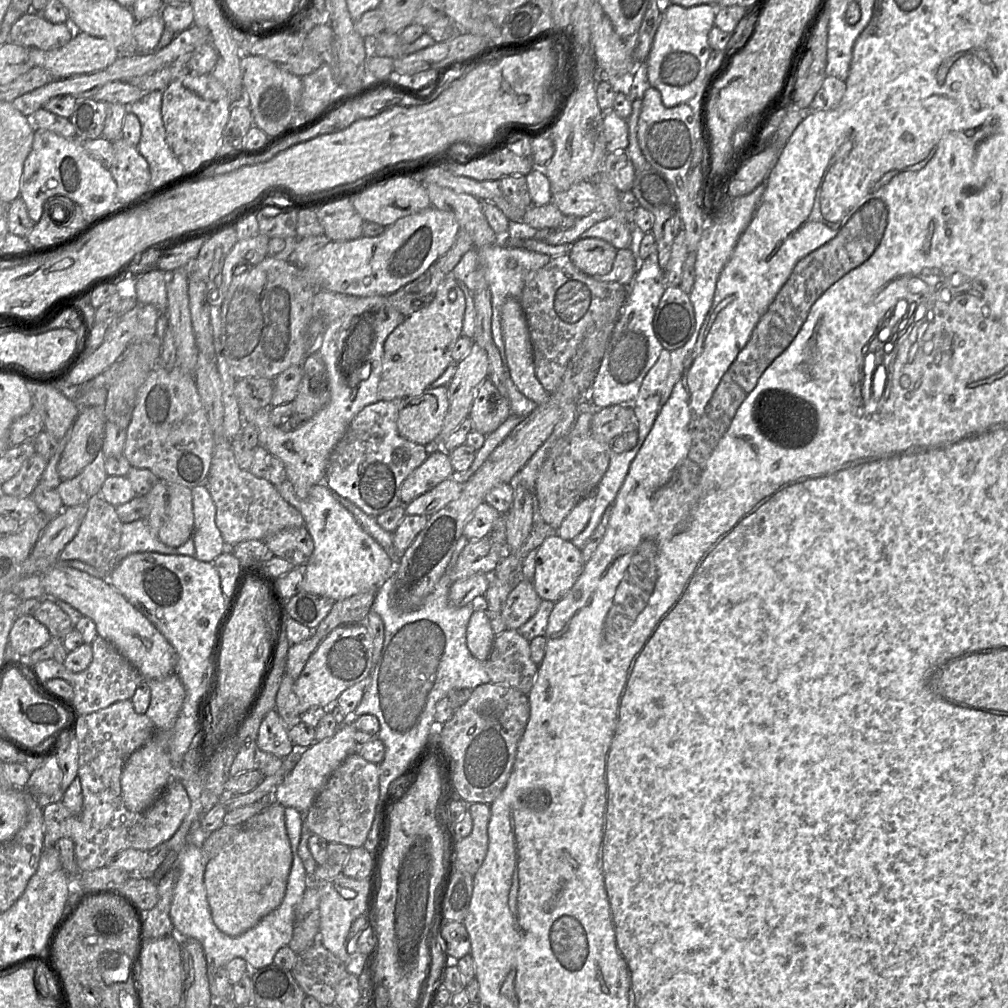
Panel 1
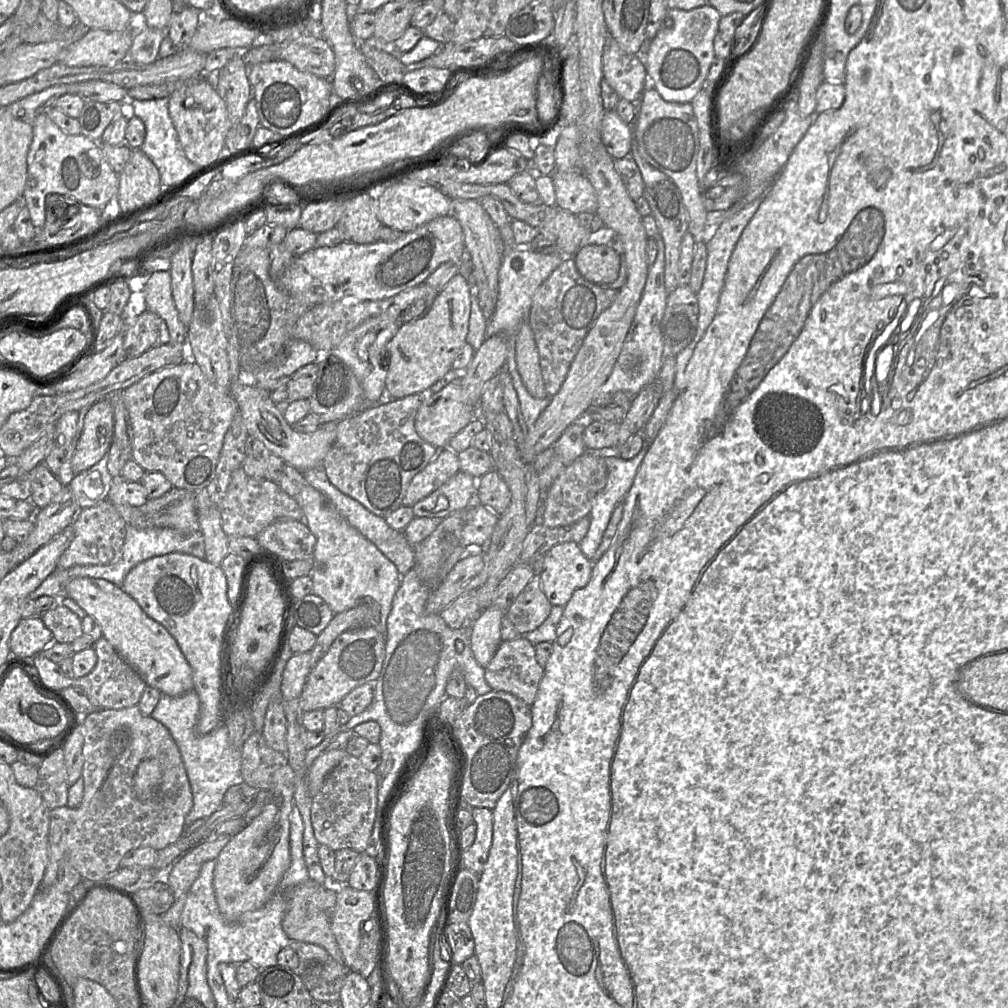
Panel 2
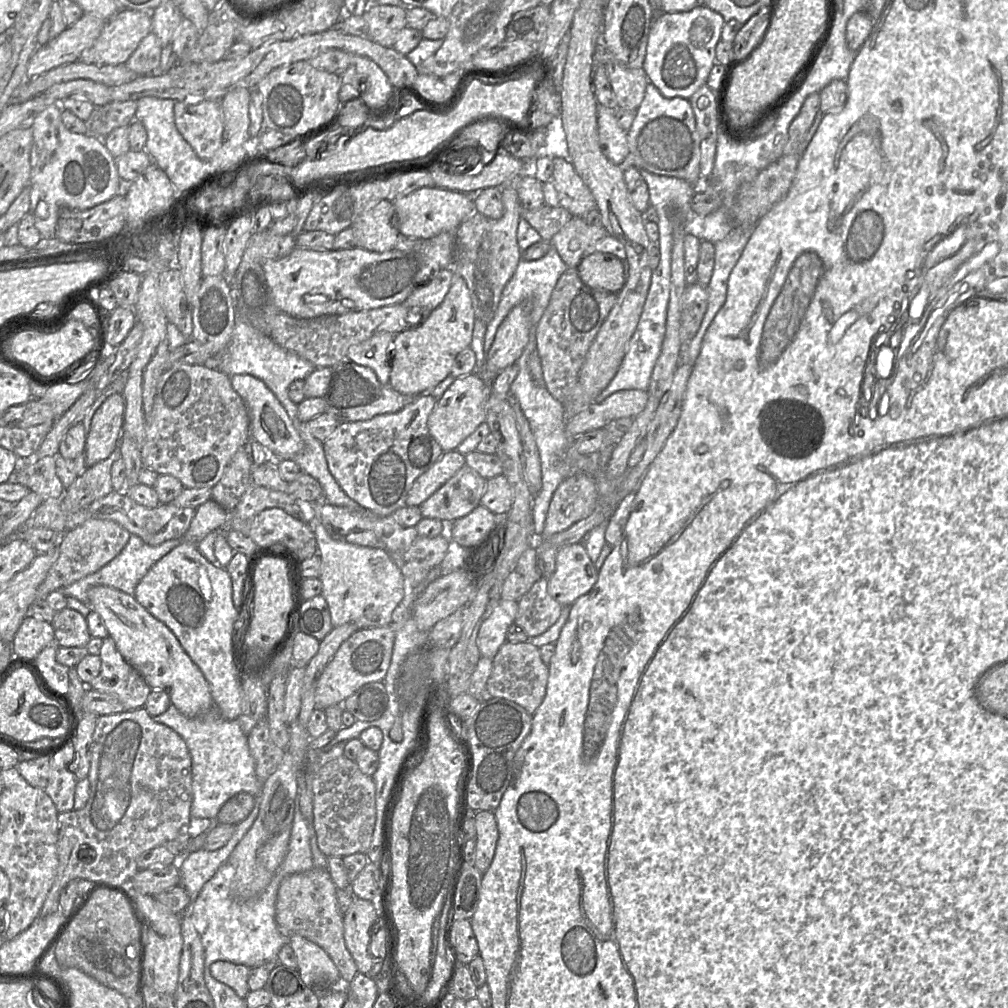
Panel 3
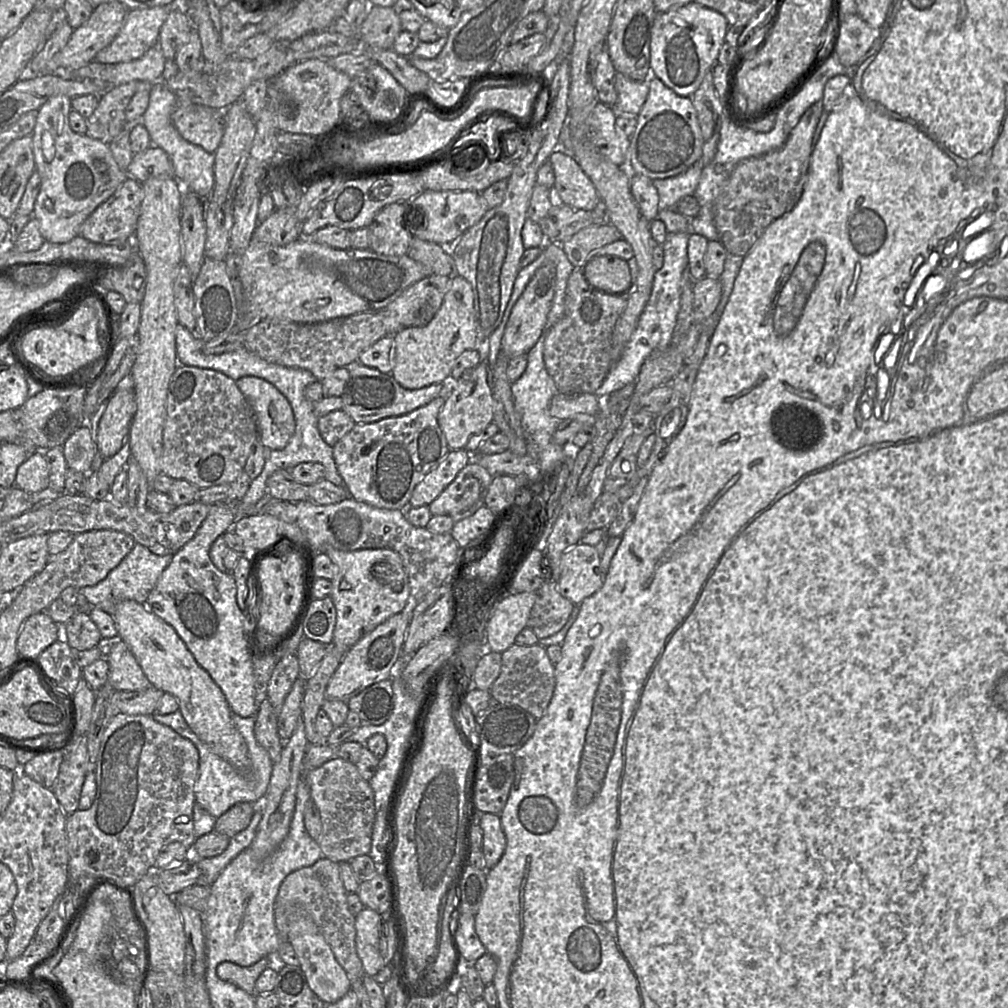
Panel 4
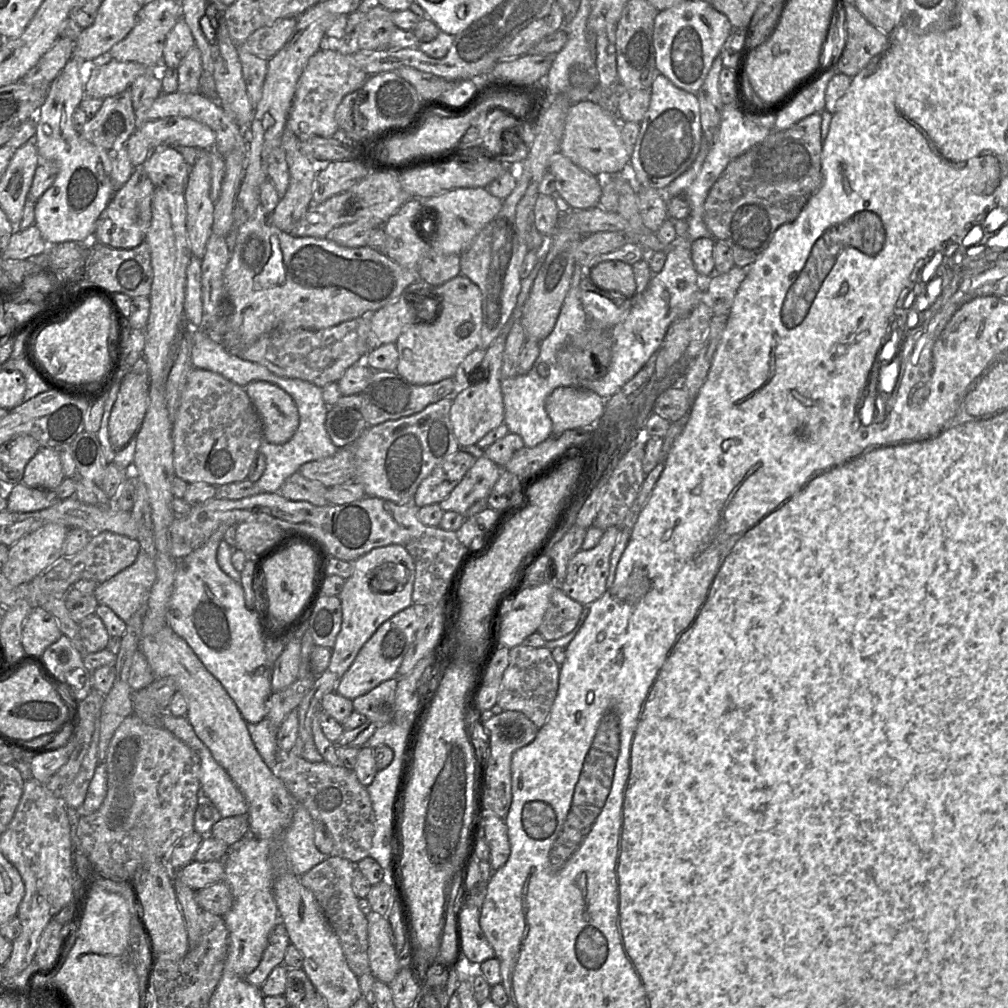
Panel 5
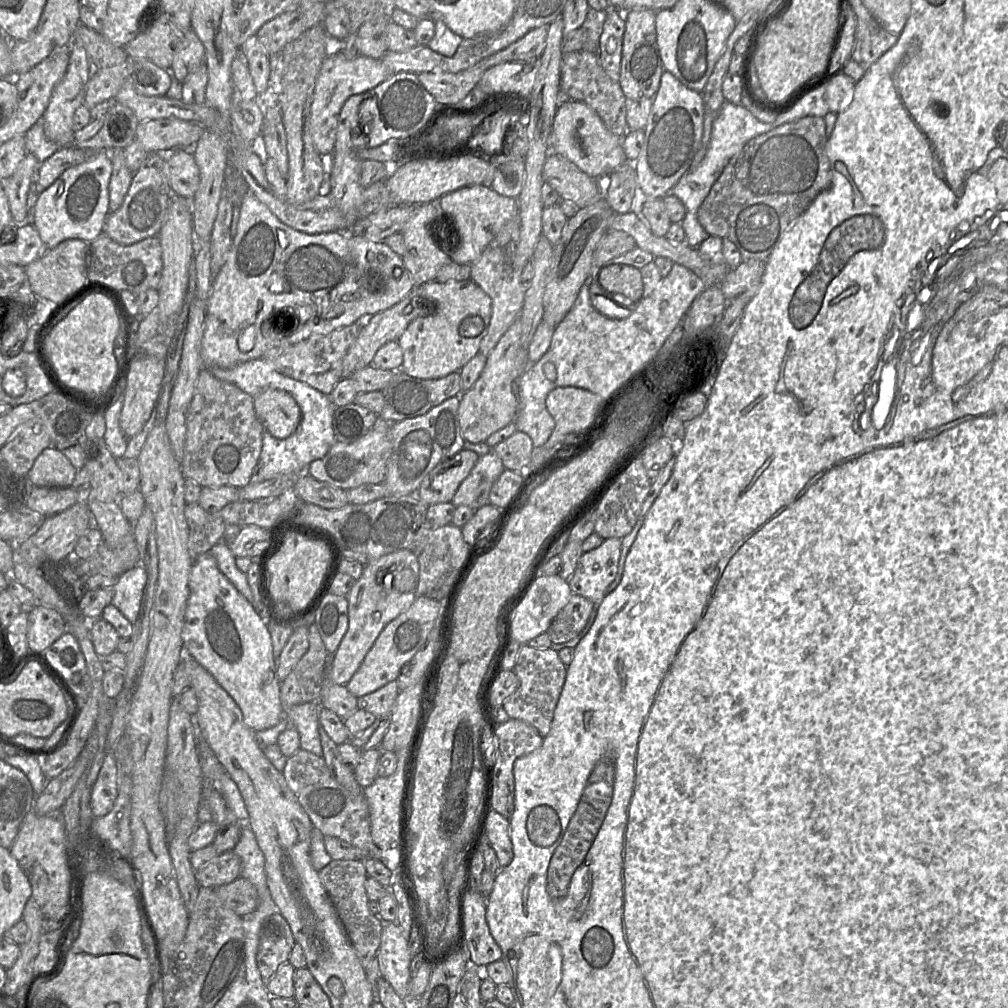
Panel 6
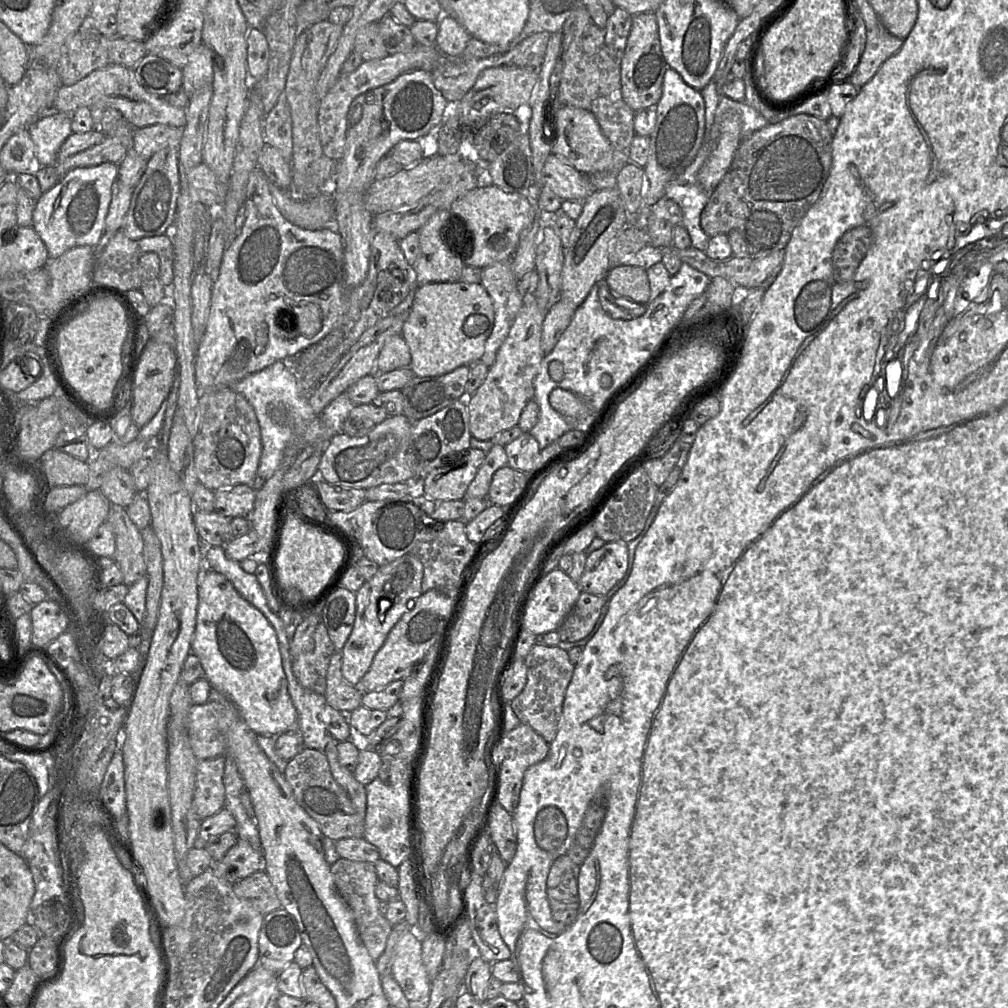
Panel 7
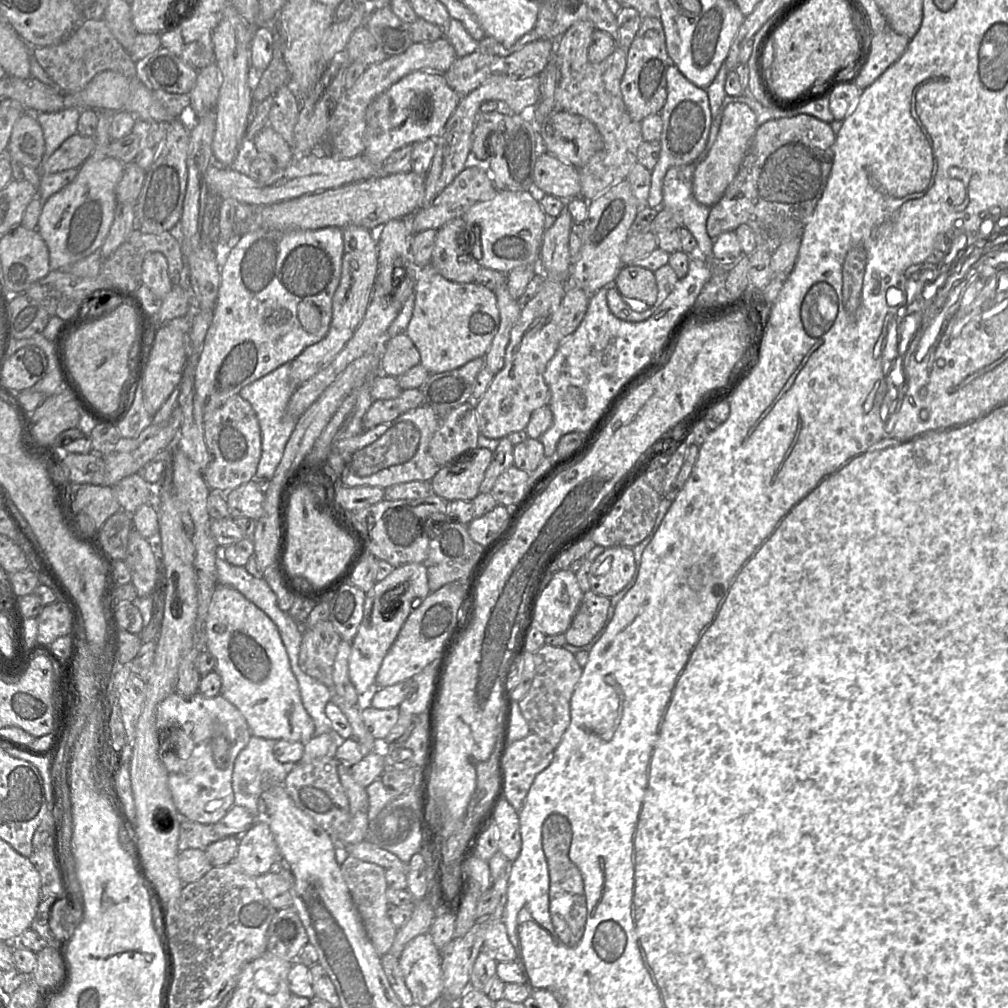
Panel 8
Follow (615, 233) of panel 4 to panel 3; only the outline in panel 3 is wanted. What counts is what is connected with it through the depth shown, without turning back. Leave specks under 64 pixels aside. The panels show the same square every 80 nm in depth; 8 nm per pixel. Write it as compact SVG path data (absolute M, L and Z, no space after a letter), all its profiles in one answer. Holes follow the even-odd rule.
M573 216L550 242L567 267L577 268L587 248L607 234L603 226L589 225L582 217Z

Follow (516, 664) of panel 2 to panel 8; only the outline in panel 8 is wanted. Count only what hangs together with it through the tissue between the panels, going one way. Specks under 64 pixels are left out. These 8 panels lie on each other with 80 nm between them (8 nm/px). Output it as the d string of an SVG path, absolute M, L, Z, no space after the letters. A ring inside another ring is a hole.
M543 645L534 653L534 662L535 675L531 687L518 705L531 733L535 733L556 749L570 724L570 701L583 668L572 653L563 647L549 645Z

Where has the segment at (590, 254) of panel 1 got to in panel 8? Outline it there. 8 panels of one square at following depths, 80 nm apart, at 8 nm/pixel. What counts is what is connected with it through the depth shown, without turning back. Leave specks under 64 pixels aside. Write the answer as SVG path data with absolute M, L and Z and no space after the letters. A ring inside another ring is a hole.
M624 265L616 276L613 286L620 293L629 308L641 311L651 307L655 311L658 287L655 275L640 266Z

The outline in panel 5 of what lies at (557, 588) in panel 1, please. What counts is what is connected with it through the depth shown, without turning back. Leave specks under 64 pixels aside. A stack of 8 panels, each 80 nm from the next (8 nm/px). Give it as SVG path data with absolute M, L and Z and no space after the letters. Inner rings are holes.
M609 527L594 548L579 550L568 562L564 581L557 586L583 606L600 598L606 591L610 555L620 533L619 528Z

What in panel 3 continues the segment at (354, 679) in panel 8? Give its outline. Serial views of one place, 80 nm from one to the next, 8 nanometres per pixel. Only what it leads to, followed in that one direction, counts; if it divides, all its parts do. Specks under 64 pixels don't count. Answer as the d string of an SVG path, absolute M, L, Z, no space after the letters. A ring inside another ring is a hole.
M302 503L298 517L308 524L316 538L321 558L321 595L328 603L333 627L346 623L353 623L358 629L389 626L392 612L404 597L405 578L400 568L382 549L333 538L312 509L318 504Z

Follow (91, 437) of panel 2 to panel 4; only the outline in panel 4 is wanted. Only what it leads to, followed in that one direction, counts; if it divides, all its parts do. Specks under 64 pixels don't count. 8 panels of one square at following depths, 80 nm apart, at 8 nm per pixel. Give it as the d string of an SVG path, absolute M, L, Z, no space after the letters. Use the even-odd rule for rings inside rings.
M134 387L111 395L99 421L96 437L97 448L103 458L112 457L127 442L136 410Z

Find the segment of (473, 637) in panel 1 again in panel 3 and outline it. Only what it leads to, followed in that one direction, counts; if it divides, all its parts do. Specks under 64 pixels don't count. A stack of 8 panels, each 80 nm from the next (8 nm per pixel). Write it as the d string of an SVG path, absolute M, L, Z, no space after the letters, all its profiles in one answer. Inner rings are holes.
M503 599L492 608L477 634L477 645L482 657L493 659L507 641L507 630L514 623L517 610L517 601Z

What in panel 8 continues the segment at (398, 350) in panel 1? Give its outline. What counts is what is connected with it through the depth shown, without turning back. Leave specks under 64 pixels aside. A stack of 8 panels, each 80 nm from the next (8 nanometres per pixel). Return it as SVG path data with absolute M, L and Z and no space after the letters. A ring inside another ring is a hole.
M429 263L419 269L414 292L414 310L405 334L418 349L420 364L430 374L454 370L486 355L500 323L493 291L477 283L447 280Z

